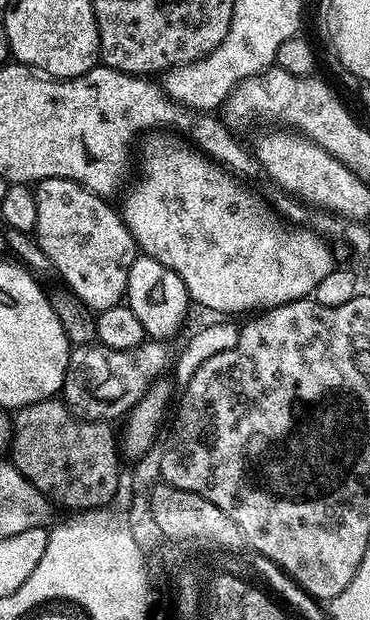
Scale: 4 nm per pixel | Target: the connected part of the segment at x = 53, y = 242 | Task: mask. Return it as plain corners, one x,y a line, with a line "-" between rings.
49,178
37,183
34,195
36,228
33,233
38,237
38,246
42,249
43,256
58,269
59,276
66,281
63,282
65,289
76,295
89,310
95,312
119,305
126,296
128,272
140,254
121,213
115,208
113,210
107,199
100,198
90,190
85,190
80,184
63,178

